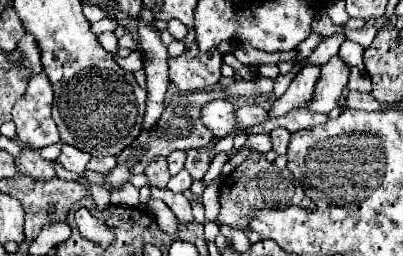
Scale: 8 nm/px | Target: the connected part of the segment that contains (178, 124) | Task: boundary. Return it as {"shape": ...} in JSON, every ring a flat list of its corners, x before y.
{"shape":[[196,107,196,109,166,109,164,113,162,113,162,117,160,117,160,121,156,123,156,129,152,129,152,133,146,133,146,129,142,129,140,131,140,135,132,141,132,145,128,145,128,149,122,149,120,151,120,155,118,155,118,165,110,171,110,173,106,173,106,175,102,175,102,173,94,173,94,171,90,171,90,169,86,169,82,175,74,175,74,173,70,171,66,171,62,165,60,165,57,161,55,161,55,171,56,175,60,179,70,180,70,181,78,181,80,177,82,179,86,179,88,183,98,183,98,185,102,185,106,191,110,191,110,193,114,193,114,191,118,191,122,185,126,185,126,183,130,183,130,177,132,175,140,175,140,173,144,173,144,169,148,167,148,161,152,161,152,157,168,157,172,151,176,151,176,149,202,149,202,147,206,147,210,141,212,141,212,133,202,125,202,121,200,121,200,107]]}

